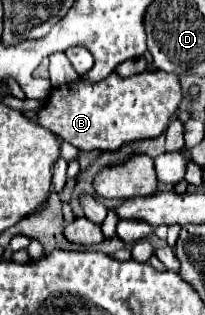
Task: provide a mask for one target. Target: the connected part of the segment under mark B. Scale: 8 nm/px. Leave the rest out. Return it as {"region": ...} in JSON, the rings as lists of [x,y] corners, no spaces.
{"region":[[[160,69],[144,71],[132,77],[112,73],[100,83],[76,79],[72,83],[52,87],[44,107],[38,109],[36,115],[38,125],[50,129],[80,151],[98,149],[114,153],[126,143],[160,137],[166,131],[170,117],[176,113],[182,97],[178,75],[164,73]]]}

